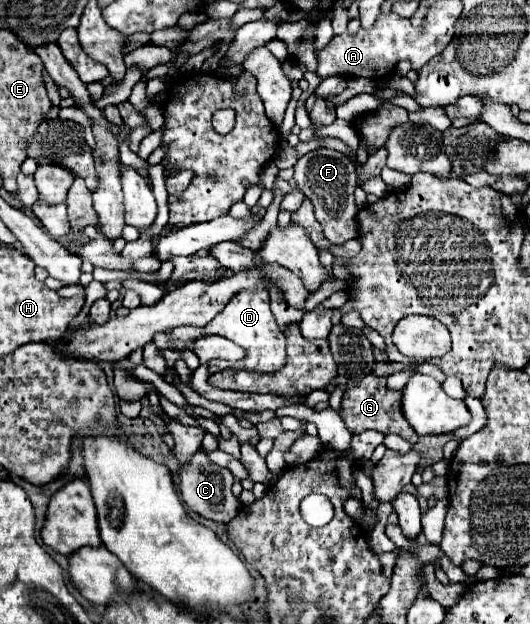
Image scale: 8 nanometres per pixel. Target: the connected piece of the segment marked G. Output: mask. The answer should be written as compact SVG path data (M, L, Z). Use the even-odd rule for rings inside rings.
M372 375L364 377L362 381L356 383L354 389L350 389L350 383L348 383L344 399L342 399L340 415L352 433L376 429L380 433L396 433L410 443L418 441L416 431L408 425L408 421L404 419L404 415L400 411L400 391L388 391L384 377L372 377Z

